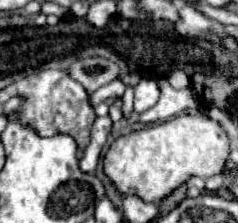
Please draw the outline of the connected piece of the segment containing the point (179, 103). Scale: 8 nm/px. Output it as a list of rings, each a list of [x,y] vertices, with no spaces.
[[[161,79],[159,89],[161,89],[161,97],[159,97],[157,105],[153,105],[145,113],[141,113],[141,117],[139,117],[141,123],[167,121],[167,119],[171,119],[171,117],[175,117],[175,115],[179,115],[179,113],[183,113],[187,109],[191,109],[191,111],[199,109],[199,101],[193,95],[191,87],[173,89],[167,79]]]

